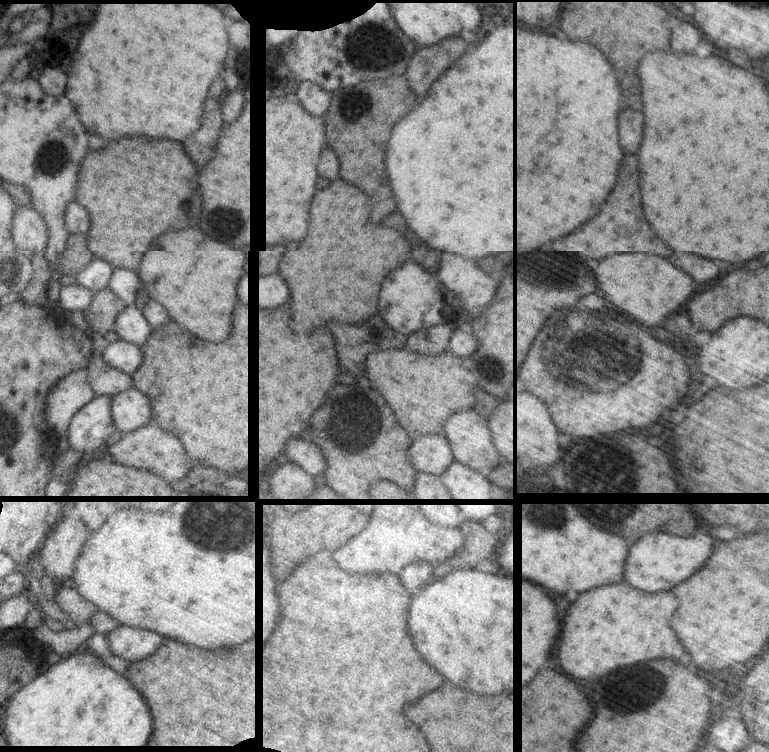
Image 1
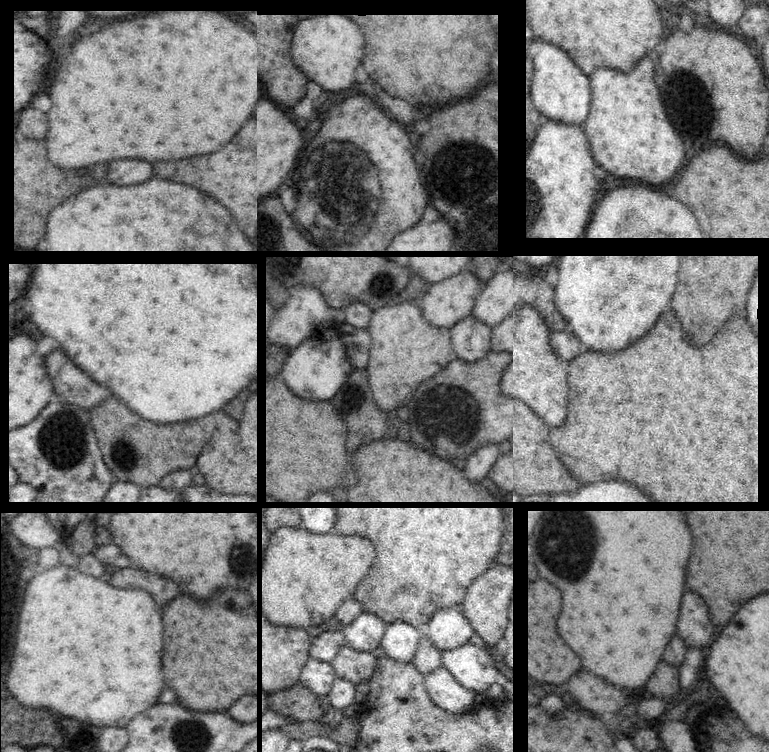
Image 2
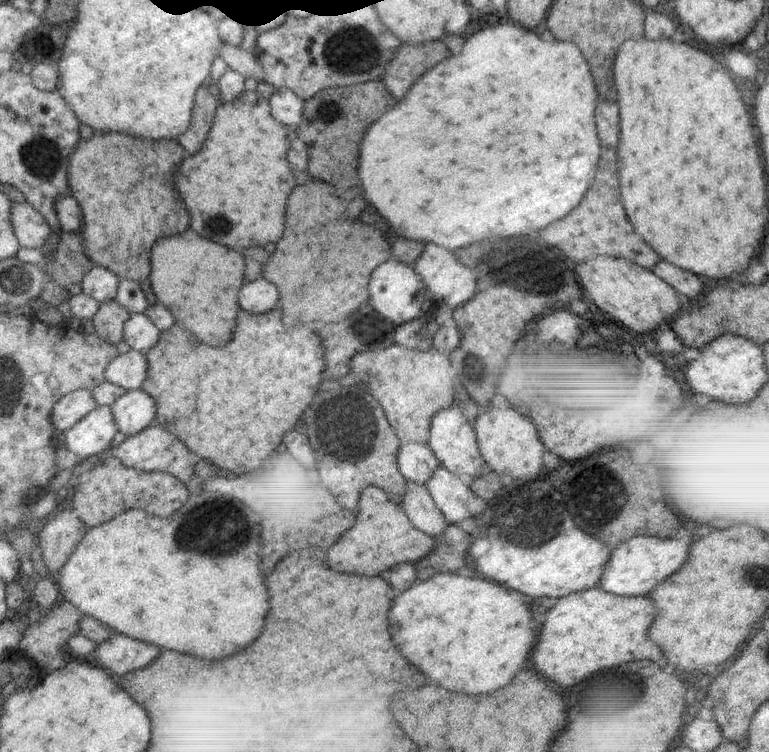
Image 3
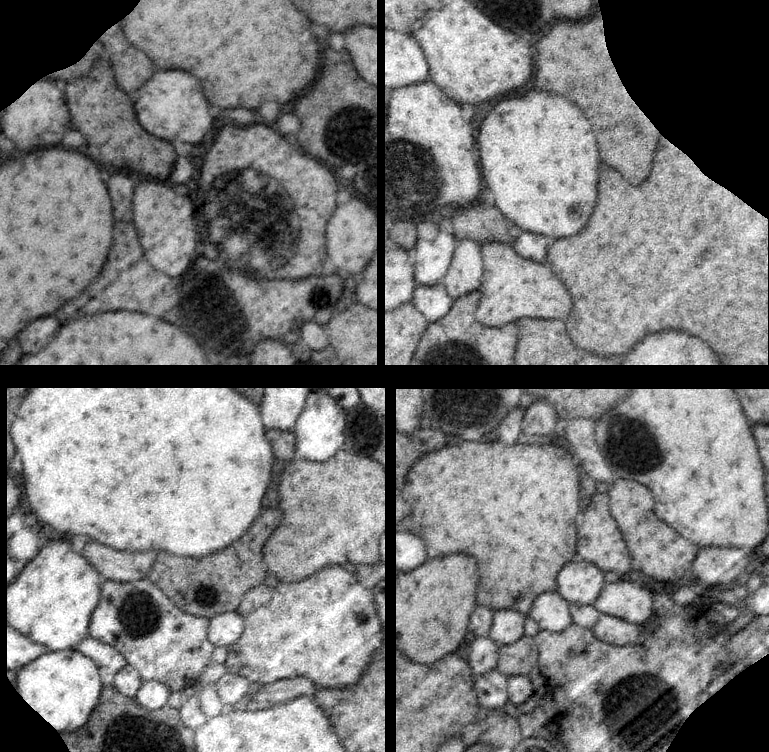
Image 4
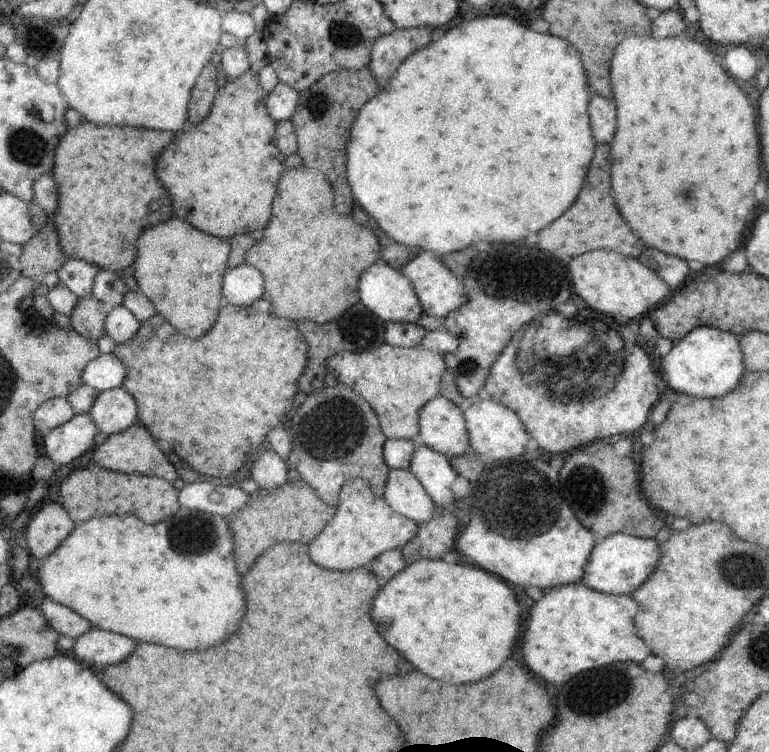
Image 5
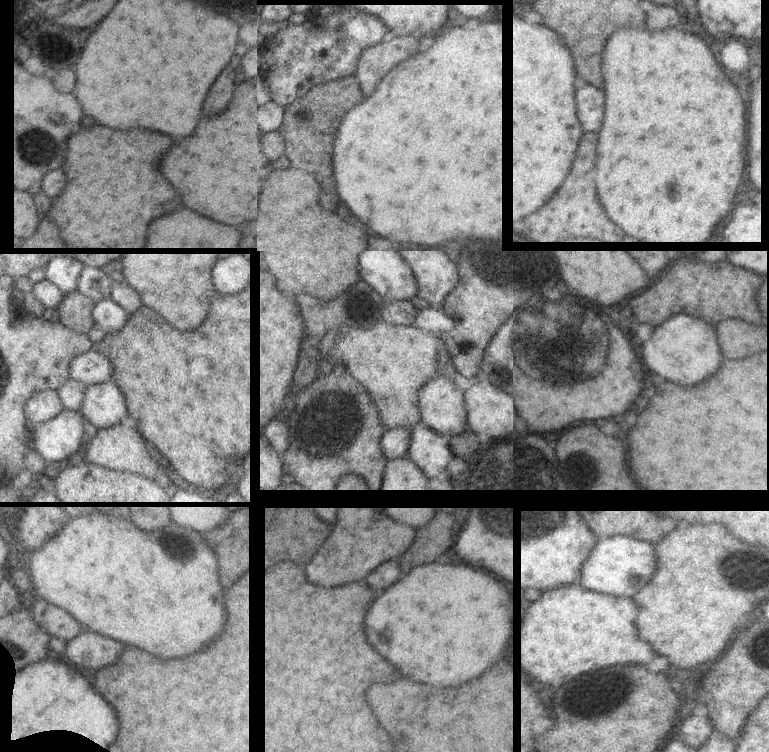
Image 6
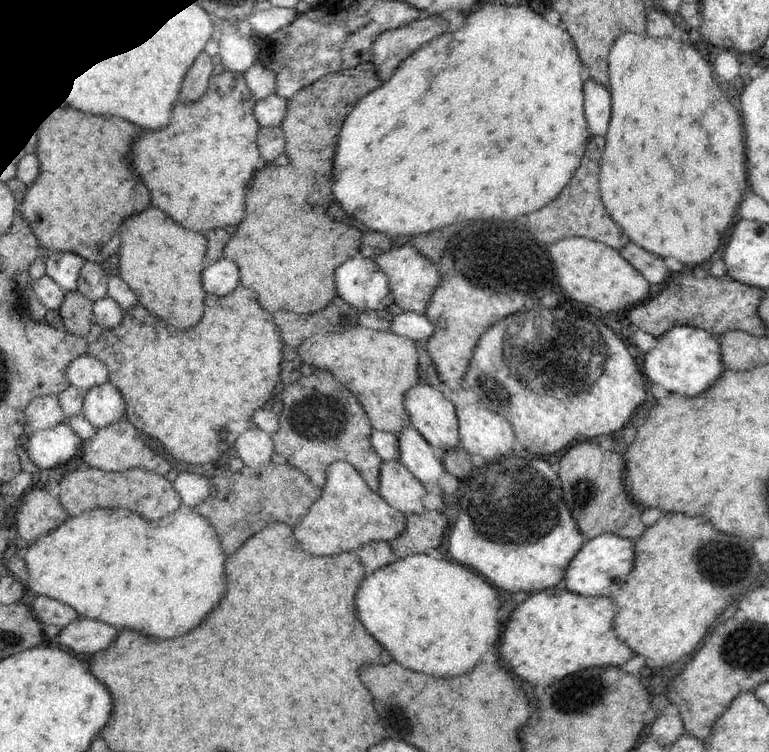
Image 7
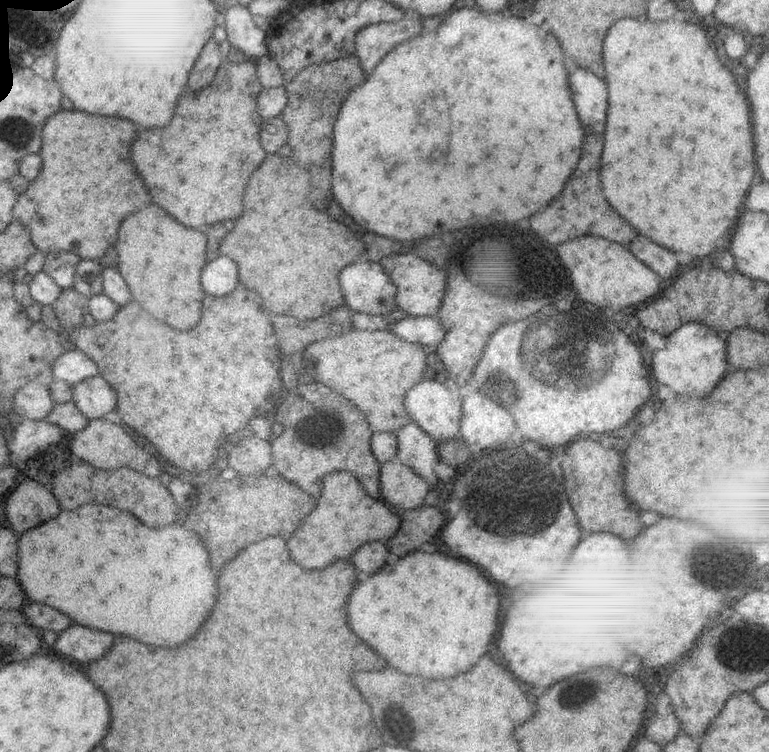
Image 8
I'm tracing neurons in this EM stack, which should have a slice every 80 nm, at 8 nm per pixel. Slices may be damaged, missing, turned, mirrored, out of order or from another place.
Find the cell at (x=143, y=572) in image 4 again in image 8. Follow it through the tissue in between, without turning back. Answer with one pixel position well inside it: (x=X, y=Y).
(x=374, y=42)

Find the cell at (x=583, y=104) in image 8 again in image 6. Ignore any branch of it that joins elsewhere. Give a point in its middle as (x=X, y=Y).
(x=588, y=99)

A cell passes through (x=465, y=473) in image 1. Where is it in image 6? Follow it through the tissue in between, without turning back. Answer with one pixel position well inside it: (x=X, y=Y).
(x=431, y=450)

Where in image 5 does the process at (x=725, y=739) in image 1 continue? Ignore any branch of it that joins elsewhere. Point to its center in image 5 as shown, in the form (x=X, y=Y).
(x=689, y=733)

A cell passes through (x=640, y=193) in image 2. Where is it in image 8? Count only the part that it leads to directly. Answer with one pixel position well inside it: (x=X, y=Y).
(x=433, y=617)

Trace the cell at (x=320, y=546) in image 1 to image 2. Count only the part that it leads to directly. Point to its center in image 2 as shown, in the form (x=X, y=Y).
(x=521, y=436)

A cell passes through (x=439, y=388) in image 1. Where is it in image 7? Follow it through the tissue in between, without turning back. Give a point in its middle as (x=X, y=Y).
(x=375, y=367)

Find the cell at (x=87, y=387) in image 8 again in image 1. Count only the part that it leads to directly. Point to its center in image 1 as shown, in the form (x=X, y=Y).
(x=132, y=409)

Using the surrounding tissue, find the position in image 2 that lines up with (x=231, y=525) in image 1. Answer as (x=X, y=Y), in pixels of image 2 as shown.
(x=567, y=524)

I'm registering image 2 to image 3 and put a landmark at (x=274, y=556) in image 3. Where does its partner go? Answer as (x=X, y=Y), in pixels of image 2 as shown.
(x=563, y=484)

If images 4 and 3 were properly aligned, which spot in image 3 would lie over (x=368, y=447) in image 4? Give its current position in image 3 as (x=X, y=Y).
(x=350, y=322)

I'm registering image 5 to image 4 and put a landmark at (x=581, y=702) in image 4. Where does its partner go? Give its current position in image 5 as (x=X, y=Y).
(x=22, y=342)

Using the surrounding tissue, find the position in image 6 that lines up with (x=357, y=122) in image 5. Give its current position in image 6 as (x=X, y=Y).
(x=349, y=131)

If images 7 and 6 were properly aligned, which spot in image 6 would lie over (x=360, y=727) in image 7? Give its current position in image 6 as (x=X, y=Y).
(x=362, y=746)

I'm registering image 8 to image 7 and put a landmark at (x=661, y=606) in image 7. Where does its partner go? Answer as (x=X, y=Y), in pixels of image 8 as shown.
(x=665, y=608)

